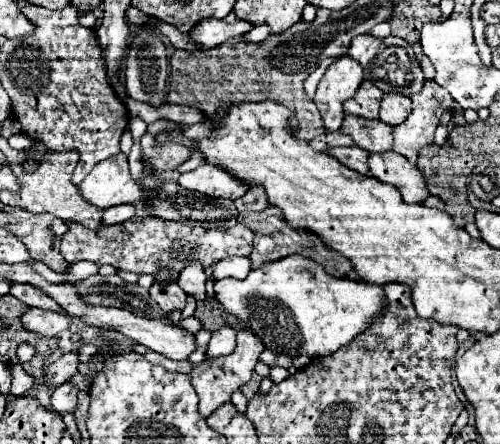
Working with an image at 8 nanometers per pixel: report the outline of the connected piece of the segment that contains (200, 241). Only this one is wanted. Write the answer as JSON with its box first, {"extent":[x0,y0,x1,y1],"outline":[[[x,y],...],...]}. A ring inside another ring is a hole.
{"extent":[60,217,254,279],"outline":[[[132,217],[124,223],[100,227],[96,231],[80,223],[70,223],[68,233],[62,237],[60,253],[68,263],[92,261],[98,267],[112,265],[116,269],[132,271],[136,275],[152,275],[154,279],[158,279],[158,271],[162,267],[170,269],[170,273],[178,277],[184,271],[184,267],[188,267],[190,263],[200,263],[204,269],[208,269],[212,263],[228,255],[248,257],[252,251],[252,239],[254,239],[252,231],[240,223],[234,227],[204,229],[204,227],[188,227],[178,221],[164,221],[156,217]]]}

